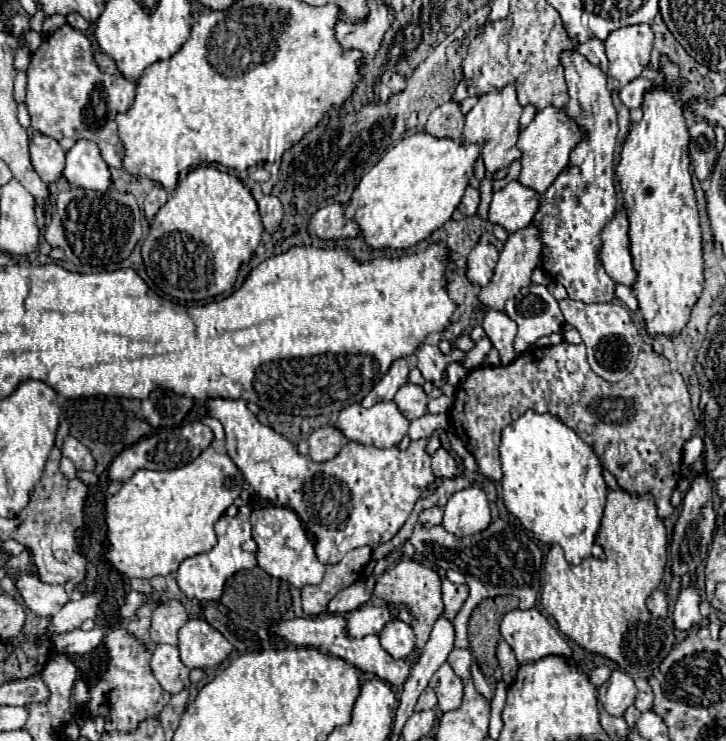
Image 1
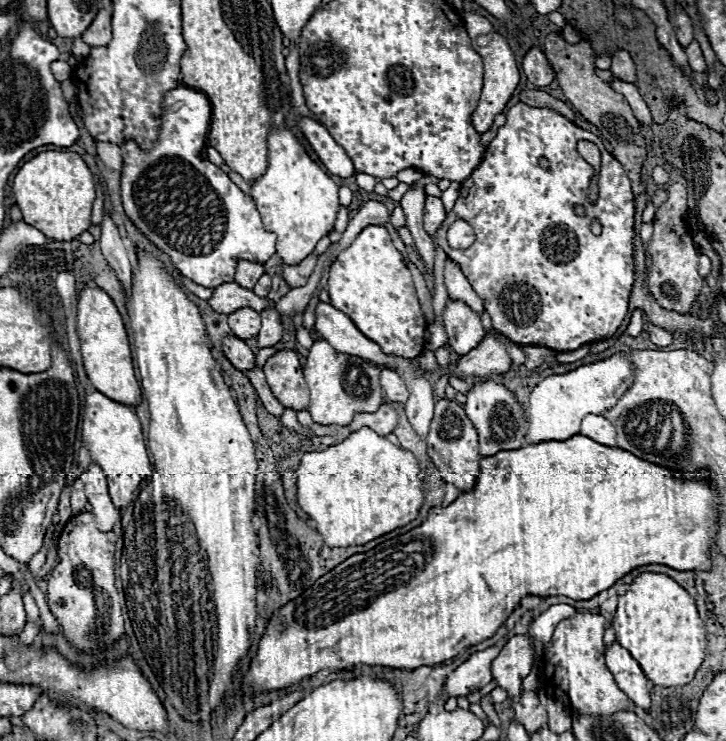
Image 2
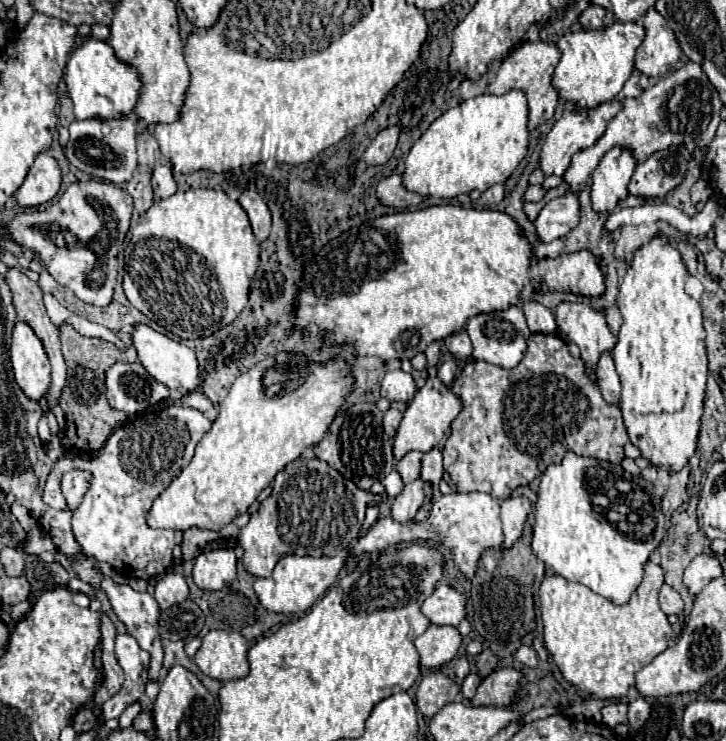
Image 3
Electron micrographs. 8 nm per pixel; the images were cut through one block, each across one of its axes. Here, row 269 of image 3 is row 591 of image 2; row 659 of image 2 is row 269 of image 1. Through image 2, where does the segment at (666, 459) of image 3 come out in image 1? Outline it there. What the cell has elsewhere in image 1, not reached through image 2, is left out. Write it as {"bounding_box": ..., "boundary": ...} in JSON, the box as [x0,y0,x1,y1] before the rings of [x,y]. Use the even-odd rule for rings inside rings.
{"bounding_box":[616,86,704,338],"boundary":[[[656,86],[644,96],[644,118],[630,130],[616,176],[628,212],[630,254],[636,270],[632,294],[638,300],[644,330],[656,338],[676,338],[688,324],[692,306],[704,290],[700,222],[690,176],[688,128],[682,104],[670,88]]]}

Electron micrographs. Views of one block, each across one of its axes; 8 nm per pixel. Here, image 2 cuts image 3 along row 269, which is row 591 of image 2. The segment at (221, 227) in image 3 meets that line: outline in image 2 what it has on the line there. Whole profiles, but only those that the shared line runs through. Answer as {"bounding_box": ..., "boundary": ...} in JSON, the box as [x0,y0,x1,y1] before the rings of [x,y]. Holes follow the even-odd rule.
{"bounding_box":[120,254,258,724],"boundary":[[[142,254],[136,260],[134,266],[134,284],[132,294],[128,298],[128,314],[130,324],[134,330],[134,346],[136,346],[136,362],[140,370],[140,382],[144,396],[150,404],[150,432],[148,432],[148,448],[154,456],[154,468],[152,480],[148,482],[148,488],[144,488],[134,504],[134,516],[130,524],[124,530],[124,552],[120,558],[120,578],[126,592],[126,604],[128,604],[128,616],[134,628],[134,634],[138,638],[138,644],[144,652],[144,658],[148,666],[152,668],[154,676],[158,678],[162,690],[166,692],[166,698],[170,704],[178,710],[178,714],[194,724],[200,724],[202,720],[210,718],[212,712],[222,704],[222,700],[228,696],[228,692],[234,686],[234,672],[238,668],[238,662],[242,656],[248,654],[250,648],[250,636],[256,628],[256,564],[258,564],[258,544],[256,544],[256,530],[258,520],[255,514],[255,478],[256,478],[256,454],[254,454],[254,442],[250,440],[250,434],[242,422],[240,410],[230,394],[230,388],[224,384],[220,370],[216,368],[216,360],[212,358],[212,352],[208,348],[208,336],[204,322],[200,318],[200,312],[196,304],[192,304],[186,294],[182,292],[180,284],[168,274],[166,266],[150,256]]]}

